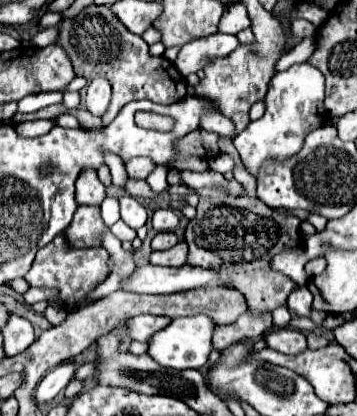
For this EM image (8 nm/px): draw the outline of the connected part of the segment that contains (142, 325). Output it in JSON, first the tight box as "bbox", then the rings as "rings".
{"bbox":[126,314,170,342],"rings":[[[142,314],[142,316],[136,316],[136,318],[130,318],[126,322],[126,332],[132,340],[138,340],[138,342],[148,342],[148,338],[166,328],[170,324],[170,318],[160,318],[160,316],[150,316],[150,314]]]}

